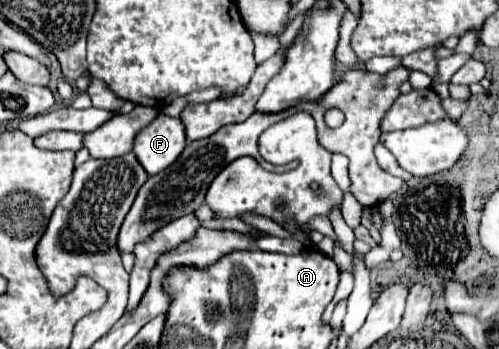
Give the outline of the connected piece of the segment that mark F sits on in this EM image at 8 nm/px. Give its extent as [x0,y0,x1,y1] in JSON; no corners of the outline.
[133,113,185,175]

